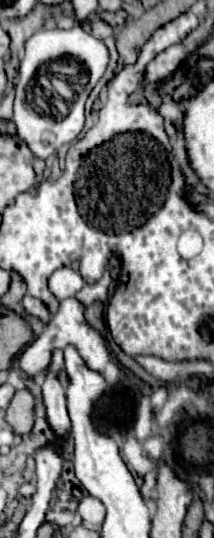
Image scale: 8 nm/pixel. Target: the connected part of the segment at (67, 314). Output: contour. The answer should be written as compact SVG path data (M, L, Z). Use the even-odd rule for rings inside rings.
M75 298L61 300L61 306L59 306L57 314L51 318L51 322L45 326L45 330L33 340L35 344L33 344L33 342L29 344L29 352L43 352L45 362L47 362L47 360L51 360L51 354L53 354L55 350L63 350L65 346L71 344L71 346L77 348L77 352L81 354L81 358L83 358L83 362L87 364L87 368L91 368L93 372L99 372L99 374L101 374L101 372L105 370L107 362L111 360L111 354L109 354L109 350L107 350L107 346L105 346L103 336L85 322L83 312L85 312L83 304L79 304Z

